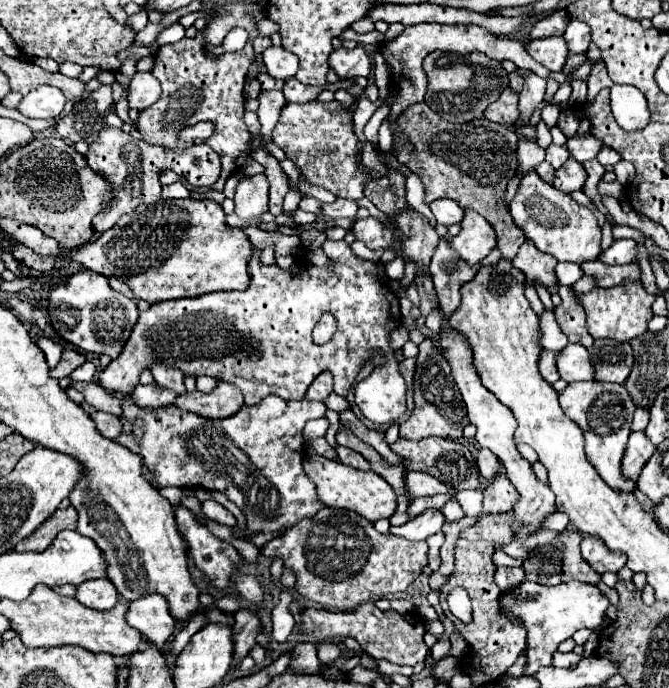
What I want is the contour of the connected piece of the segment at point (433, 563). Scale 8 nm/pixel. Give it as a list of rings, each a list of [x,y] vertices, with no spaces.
[[[435,533],[427,539],[427,545],[429,545],[429,567],[435,571],[439,569],[439,547],[443,545],[443,533]]]

